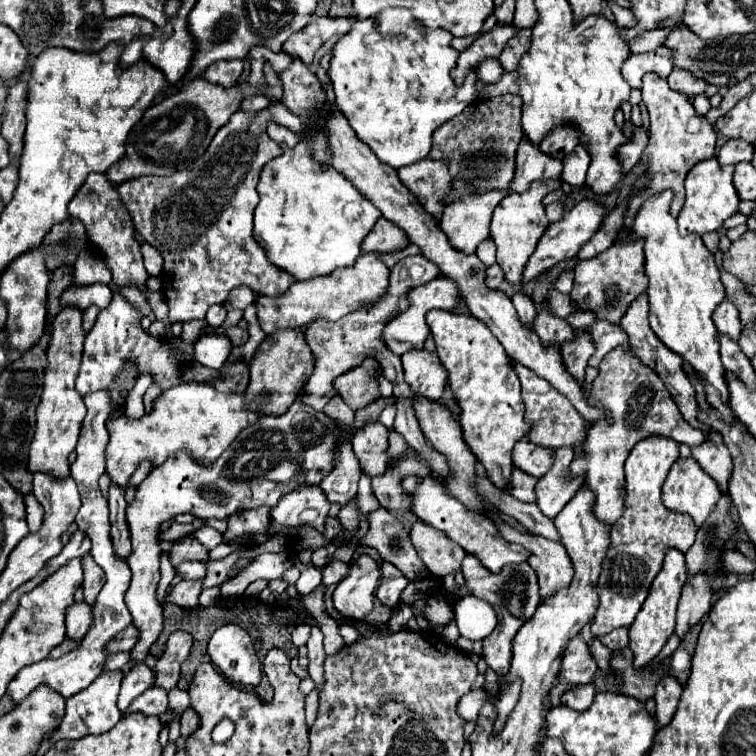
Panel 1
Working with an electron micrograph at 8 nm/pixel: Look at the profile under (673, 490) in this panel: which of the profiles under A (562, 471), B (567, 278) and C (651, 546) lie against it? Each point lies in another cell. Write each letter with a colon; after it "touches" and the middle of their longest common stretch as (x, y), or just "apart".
A: apart
B: apart
C: touches (663, 502)

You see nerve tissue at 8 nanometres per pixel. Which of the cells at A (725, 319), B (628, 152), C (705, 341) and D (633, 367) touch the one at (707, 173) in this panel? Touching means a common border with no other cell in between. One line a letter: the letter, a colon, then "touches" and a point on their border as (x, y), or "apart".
A: apart
B: apart
C: touches (686, 233)
D: apart

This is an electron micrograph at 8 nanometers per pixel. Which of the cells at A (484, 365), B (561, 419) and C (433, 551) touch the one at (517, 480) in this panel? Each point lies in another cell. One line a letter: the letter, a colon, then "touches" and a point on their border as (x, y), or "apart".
A: touches (509, 478)
B: apart
C: apart

